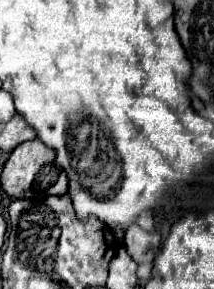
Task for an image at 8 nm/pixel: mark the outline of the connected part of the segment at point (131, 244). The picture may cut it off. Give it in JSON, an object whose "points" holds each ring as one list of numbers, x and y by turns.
{"points":[[137,223,125,233,125,249,135,259,135,263,151,263,161,247,159,233,147,233]]}

